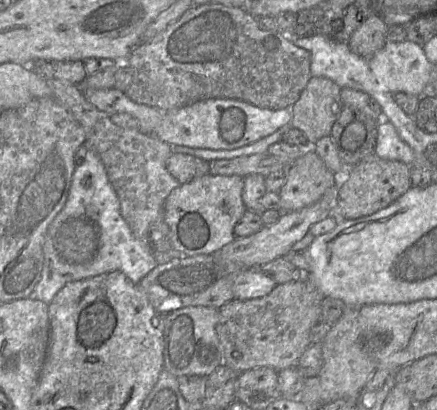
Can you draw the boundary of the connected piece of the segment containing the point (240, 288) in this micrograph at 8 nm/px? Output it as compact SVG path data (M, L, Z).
M243 269L233 283L234 299L249 300L269 294L277 283L260 269Z

